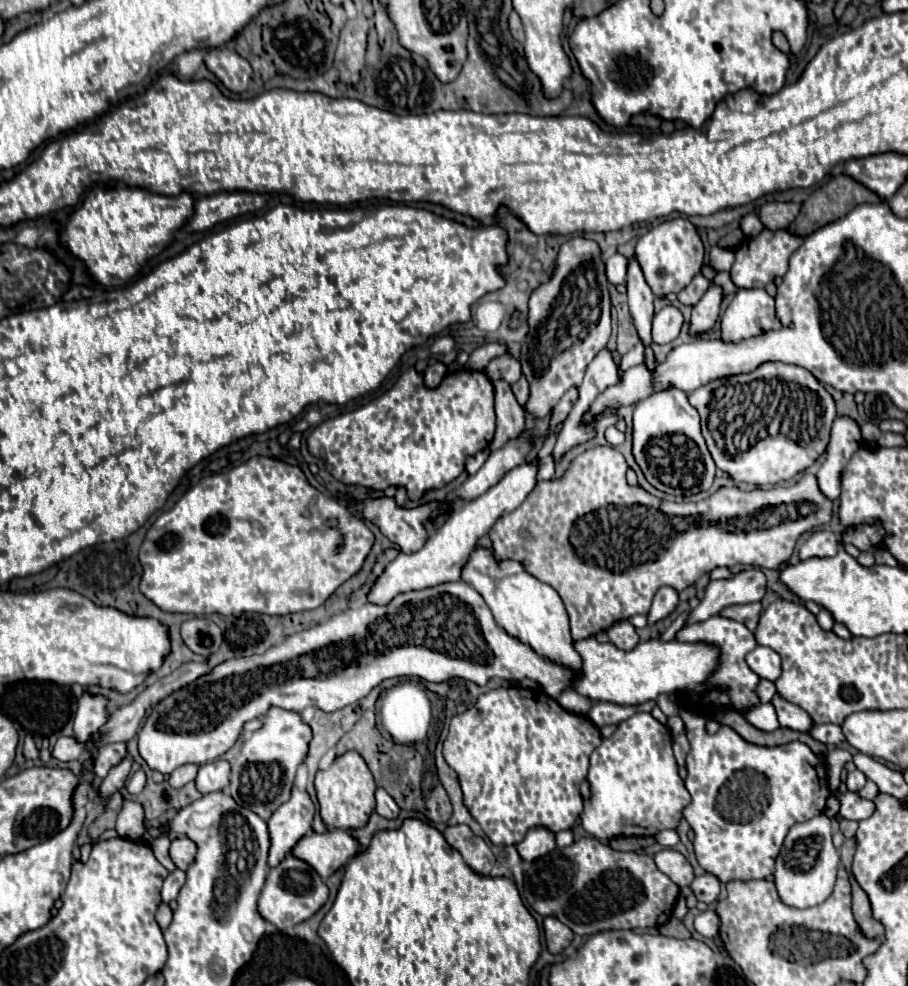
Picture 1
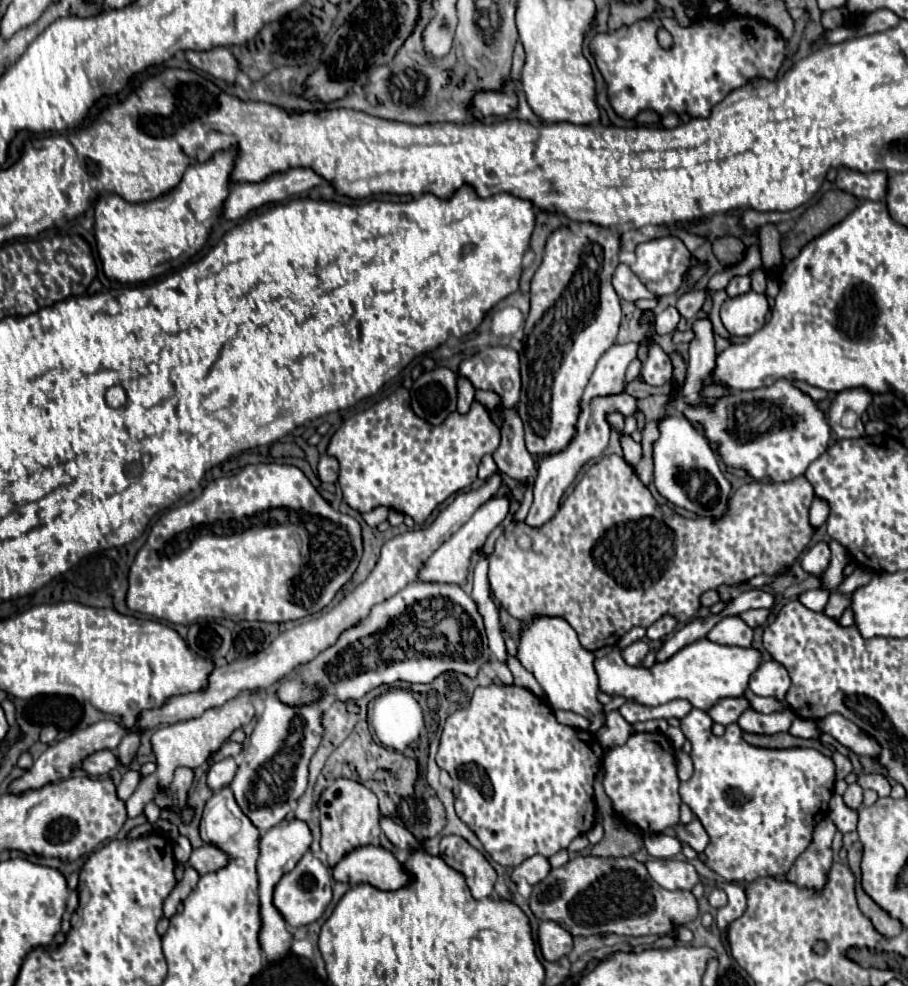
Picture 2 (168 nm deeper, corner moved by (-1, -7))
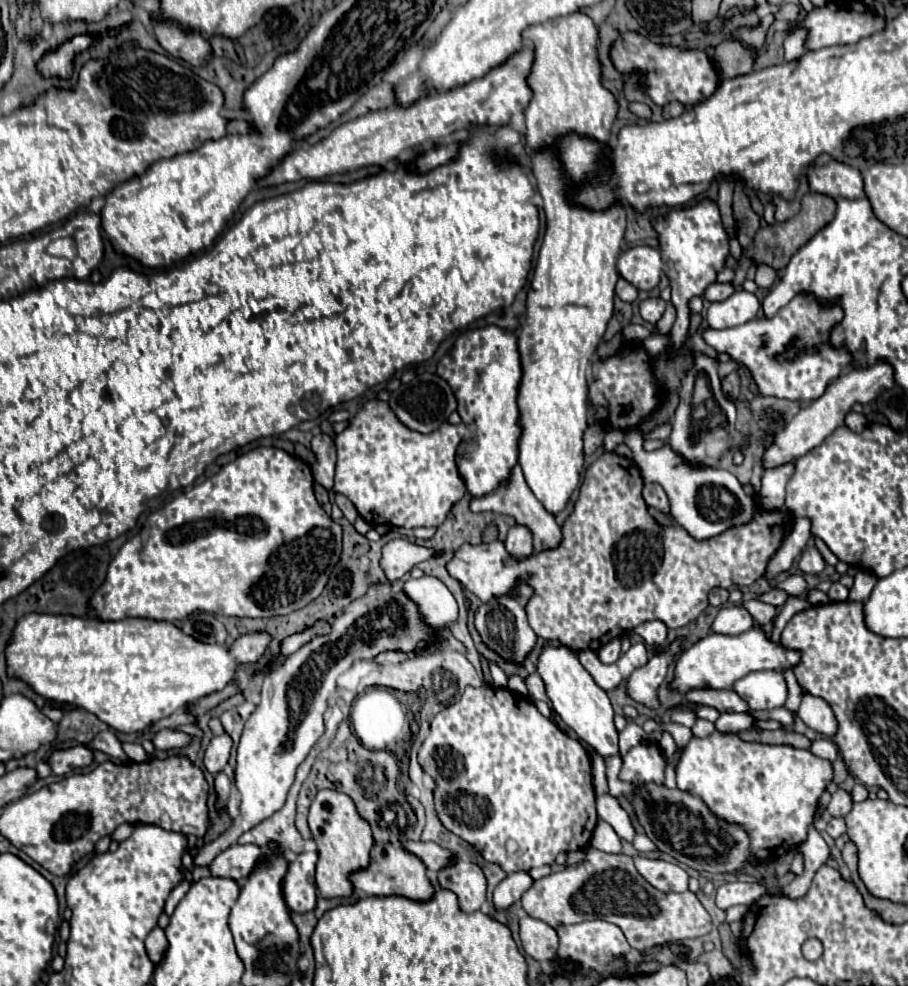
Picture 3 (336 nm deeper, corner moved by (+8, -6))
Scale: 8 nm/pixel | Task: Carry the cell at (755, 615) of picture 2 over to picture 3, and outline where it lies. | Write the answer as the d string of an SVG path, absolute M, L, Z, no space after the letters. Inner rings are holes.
M749 600L749 602L743 602L741 604L753 618L755 624L769 624L775 616L775 606L771 604L763 604L759 600Z

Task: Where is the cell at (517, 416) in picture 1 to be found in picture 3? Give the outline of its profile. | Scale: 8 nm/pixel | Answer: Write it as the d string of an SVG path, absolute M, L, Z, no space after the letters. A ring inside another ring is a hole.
M515 464L511 468L511 474L507 478L507 482L503 486L499 486L497 490L493 490L491 494L487 494L485 498L479 498L471 504L471 510L473 512L483 512L483 510L491 510L491 512L503 512L503 514L509 514L513 516L519 524L525 524L531 532L533 532L533 544L535 544L535 550L547 550L547 548L553 548L559 544L561 540L561 528L559 524L553 520L551 514L547 514L547 510L543 510L543 504L535 498L535 494L531 494L531 488L527 486L525 478L523 478L523 470L519 464Z

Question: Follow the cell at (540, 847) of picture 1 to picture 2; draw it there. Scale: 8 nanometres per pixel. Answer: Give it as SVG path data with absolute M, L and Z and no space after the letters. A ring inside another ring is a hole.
M534 855L532 859L526 859L512 871L512 881L518 883L520 879L526 879L530 885L536 885L548 875L548 871L550 871L548 859L544 859L542 855Z

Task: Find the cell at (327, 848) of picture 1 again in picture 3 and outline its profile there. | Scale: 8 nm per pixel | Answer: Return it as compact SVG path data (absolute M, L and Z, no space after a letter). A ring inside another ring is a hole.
M375 844L371 850L371 862L363 870L355 870L349 876L351 884L367 896L405 896L411 900L429 900L433 896L433 884L425 876L423 862L395 844Z

